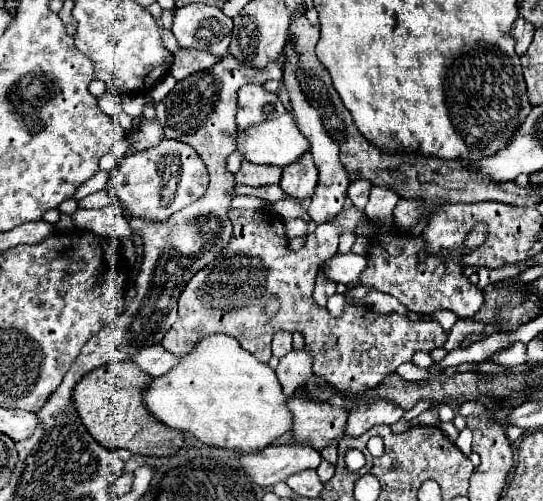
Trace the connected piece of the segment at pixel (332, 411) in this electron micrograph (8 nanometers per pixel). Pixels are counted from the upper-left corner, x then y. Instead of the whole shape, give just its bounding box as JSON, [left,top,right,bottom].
[286,396,348,452]

